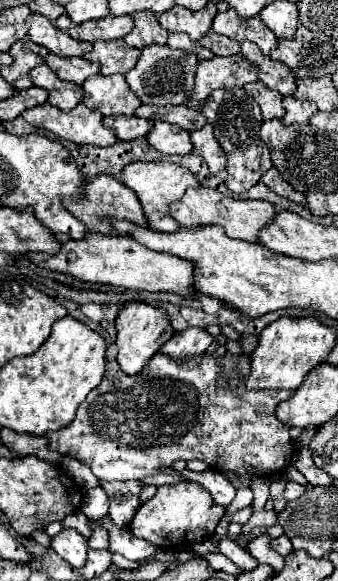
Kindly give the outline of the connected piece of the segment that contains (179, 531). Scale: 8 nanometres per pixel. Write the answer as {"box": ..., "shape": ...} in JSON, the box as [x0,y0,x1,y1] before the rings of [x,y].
{"box":[129,482,225,548],"shape":[[[179,482],[173,486],[159,486],[157,494],[139,506],[129,522],[129,530],[155,546],[175,548],[179,544],[189,544],[201,538],[213,536],[219,520],[225,514],[225,506],[217,506],[209,492],[195,482]]]}

